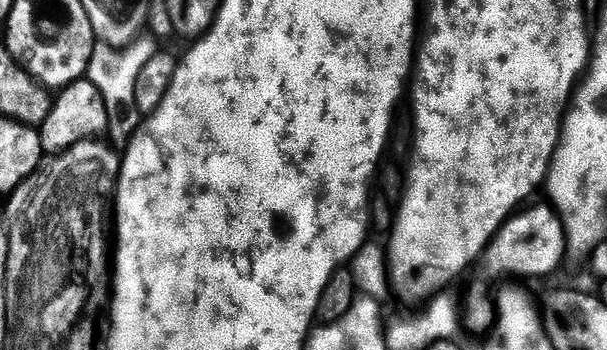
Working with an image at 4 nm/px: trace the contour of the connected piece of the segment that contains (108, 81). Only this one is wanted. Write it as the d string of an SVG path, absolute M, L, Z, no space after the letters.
M139 38L129 48L121 51L113 49L109 44L94 43L86 75L103 96L108 116L107 136L116 151L123 152L129 147L133 135L143 123L143 116L138 112L136 106L135 82L138 81L139 72L143 70L143 66L146 66L154 53L154 41L149 38Z

